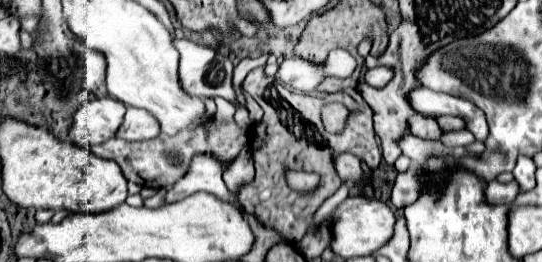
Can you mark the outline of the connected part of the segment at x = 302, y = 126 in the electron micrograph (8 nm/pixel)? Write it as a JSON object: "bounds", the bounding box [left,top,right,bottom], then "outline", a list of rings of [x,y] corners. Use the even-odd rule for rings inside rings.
{"bounds":[237,67,381,243],"outline":[[[265,67],[253,69],[243,81],[245,91],[265,111],[263,121],[261,121],[261,125],[265,127],[265,139],[253,151],[255,171],[257,171],[255,181],[251,185],[241,187],[237,199],[239,199],[241,207],[247,213],[255,215],[263,225],[277,229],[291,243],[299,243],[301,237],[311,227],[313,215],[319,209],[319,205],[329,195],[333,195],[341,185],[341,179],[331,165],[331,157],[335,153],[355,153],[357,157],[361,157],[367,163],[369,169],[375,169],[381,161],[381,151],[375,141],[375,131],[373,131],[373,121],[371,121],[373,113],[365,101],[363,101],[363,109],[361,109],[353,97],[349,97],[347,93],[339,93],[341,103],[347,105],[351,115],[341,133],[327,133],[321,123],[321,107],[325,105],[325,99],[303,95],[303,93],[293,93],[287,87],[273,87],[275,79],[267,77],[263,69]],[[285,169],[307,169],[307,171],[319,173],[321,175],[319,189],[315,193],[307,193],[307,195],[299,197],[299,193],[293,193],[287,187]]]}

